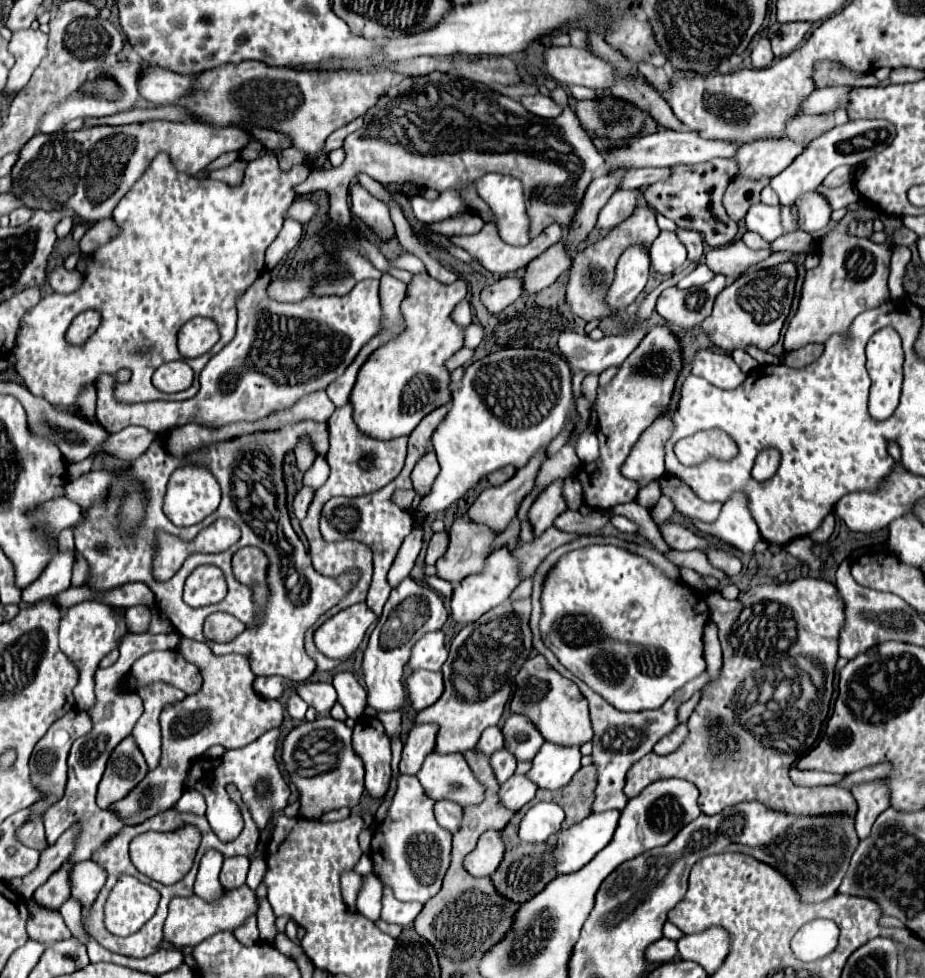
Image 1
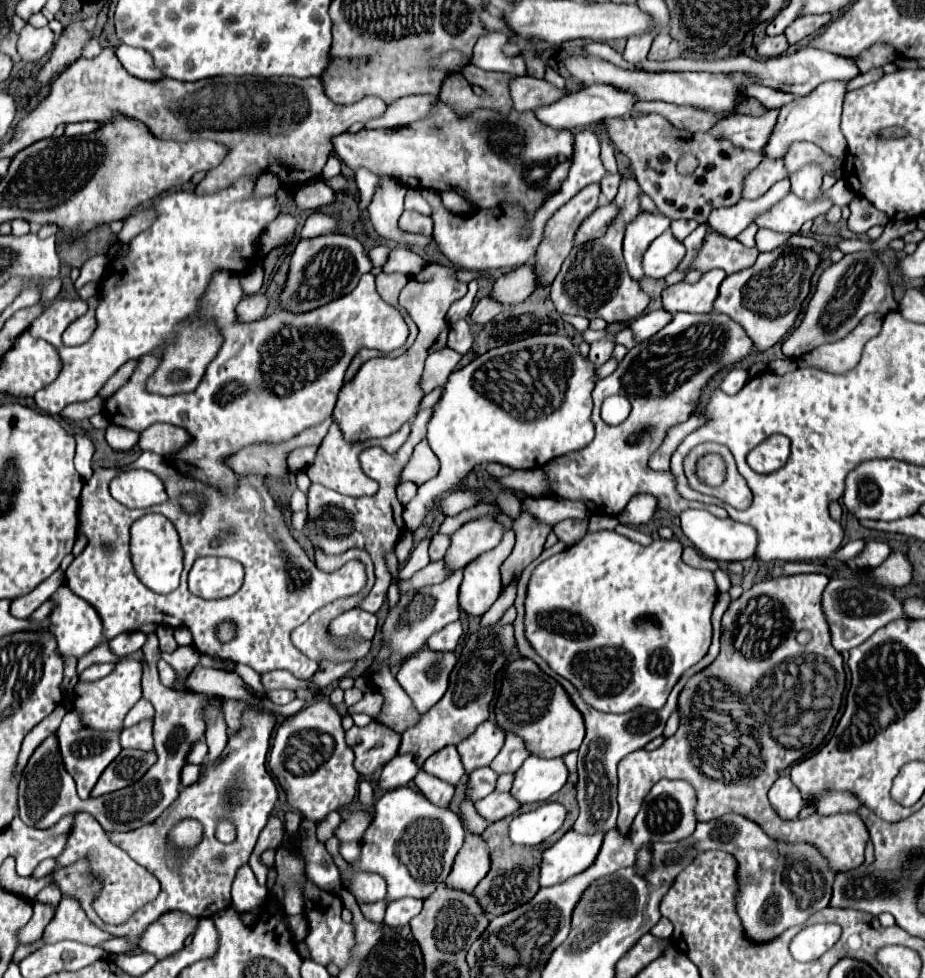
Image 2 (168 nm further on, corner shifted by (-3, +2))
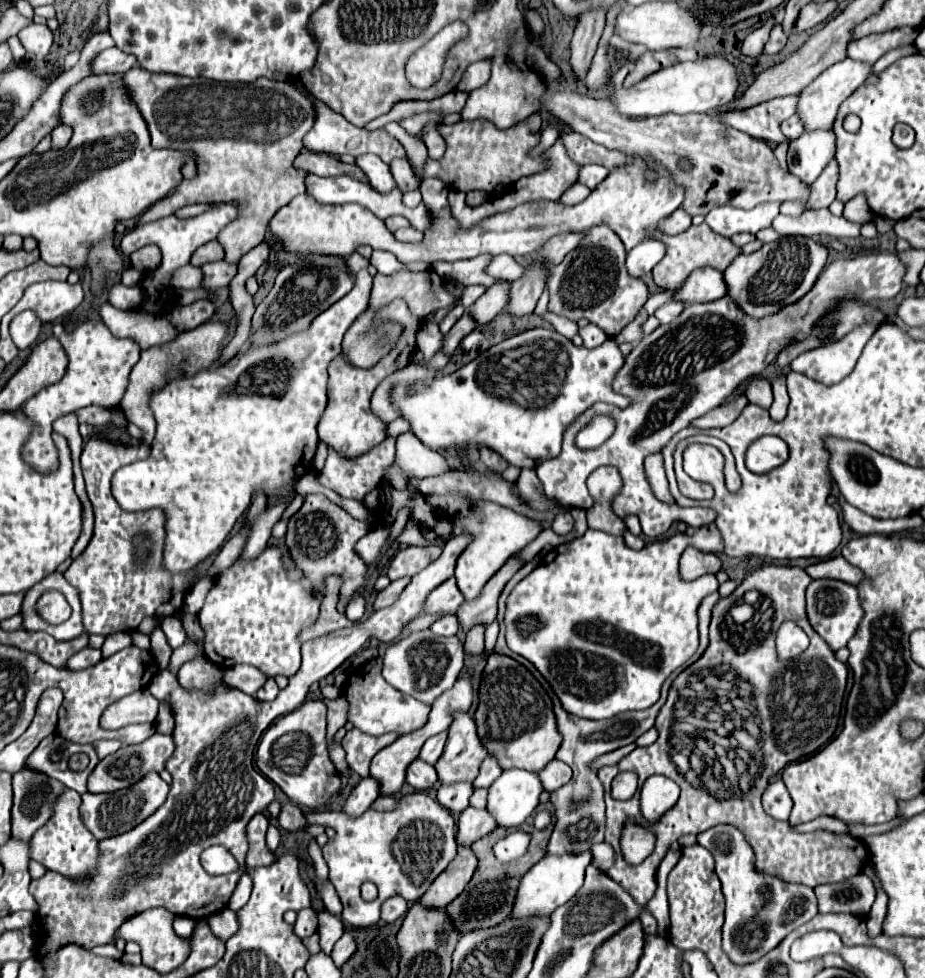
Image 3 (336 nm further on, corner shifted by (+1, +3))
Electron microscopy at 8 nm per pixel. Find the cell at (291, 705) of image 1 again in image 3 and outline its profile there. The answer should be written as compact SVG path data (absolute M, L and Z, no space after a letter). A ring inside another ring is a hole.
M268 678L268 682L258 690L258 694L256 694L256 698L258 700L274 700L276 696L278 696L278 692L280 692L280 688L276 686L276 682L274 682L274 678Z

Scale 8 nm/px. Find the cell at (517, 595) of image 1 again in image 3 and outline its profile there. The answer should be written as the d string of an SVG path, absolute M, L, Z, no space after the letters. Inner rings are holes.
M492 622L490 626L488 626L488 630L484 632L484 652L486 654L490 654L492 652L492 648L494 648L494 644L496 644L496 638L498 638L498 622Z

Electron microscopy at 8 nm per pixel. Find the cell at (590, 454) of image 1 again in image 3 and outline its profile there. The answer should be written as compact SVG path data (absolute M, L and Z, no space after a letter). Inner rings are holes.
M534 328L492 346L454 374L436 376L428 382L396 384L392 390L392 404L398 414L410 422L410 430L430 448L440 450L464 444L488 446L518 468L536 468L540 462L560 454L562 434L578 414L594 402L610 402L614 398L612 382L622 364L624 356L614 338L588 350L584 346L574 346L556 330Z

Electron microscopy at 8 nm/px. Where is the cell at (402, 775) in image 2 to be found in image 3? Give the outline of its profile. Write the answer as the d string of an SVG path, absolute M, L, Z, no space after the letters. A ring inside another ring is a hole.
M364 778L360 780L360 784L352 790L352 794L348 796L348 800L342 806L342 812L348 814L350 818L358 818L362 816L372 802L378 798L378 782L374 778Z

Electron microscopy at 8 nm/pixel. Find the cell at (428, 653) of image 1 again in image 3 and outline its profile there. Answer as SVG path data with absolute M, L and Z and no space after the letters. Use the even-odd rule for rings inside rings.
M446 616L446 618L440 618L436 620L430 630L438 636L454 636L458 630L460 630L460 624L458 624L458 618L456 616Z

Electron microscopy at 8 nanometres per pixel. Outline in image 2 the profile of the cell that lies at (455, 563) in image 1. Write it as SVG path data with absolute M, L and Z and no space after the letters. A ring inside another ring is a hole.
M440 559L440 561L432 561L428 563L424 569L420 569L412 579L408 581L400 581L398 587L400 587L400 593L402 591L408 591L408 589L418 589L418 587L424 587L424 585L434 585L434 583L442 583L444 579L448 579L452 575L452 571L448 569L446 561Z

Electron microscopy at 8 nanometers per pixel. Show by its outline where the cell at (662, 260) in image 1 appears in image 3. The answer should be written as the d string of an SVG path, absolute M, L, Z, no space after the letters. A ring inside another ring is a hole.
M644 240L626 254L626 270L630 276L648 274L664 256L664 244L656 240Z

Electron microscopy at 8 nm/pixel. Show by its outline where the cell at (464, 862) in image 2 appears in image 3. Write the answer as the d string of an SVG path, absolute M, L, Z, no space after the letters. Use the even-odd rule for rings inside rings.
M460 846L454 862L432 882L428 892L418 900L424 908L446 908L470 882L476 870L476 856L470 848Z

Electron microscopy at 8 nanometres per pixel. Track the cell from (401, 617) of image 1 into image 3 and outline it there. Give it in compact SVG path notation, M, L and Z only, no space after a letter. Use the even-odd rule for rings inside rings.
M450 578L444 584L440 584L436 590L430 592L426 604L424 604L424 614L434 614L434 612L442 612L442 614L456 614L458 606L464 602L462 592L456 586L456 580Z

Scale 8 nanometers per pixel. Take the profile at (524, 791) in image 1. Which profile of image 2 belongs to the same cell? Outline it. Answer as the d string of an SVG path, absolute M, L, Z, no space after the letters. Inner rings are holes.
M508 791L508 793L490 793L488 797L476 801L476 809L482 817L486 817L490 823L500 821L512 813L516 813L520 809L520 803L516 803L516 797Z

